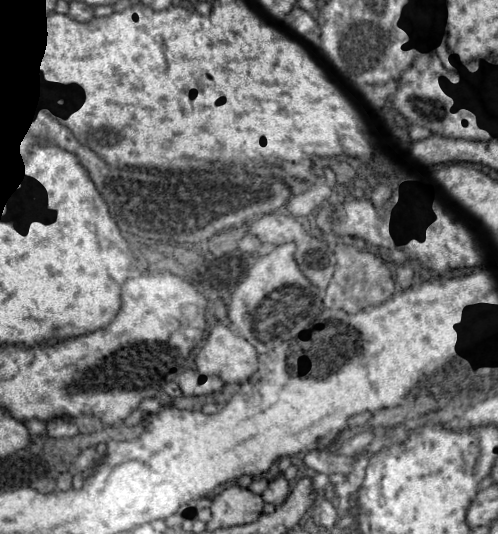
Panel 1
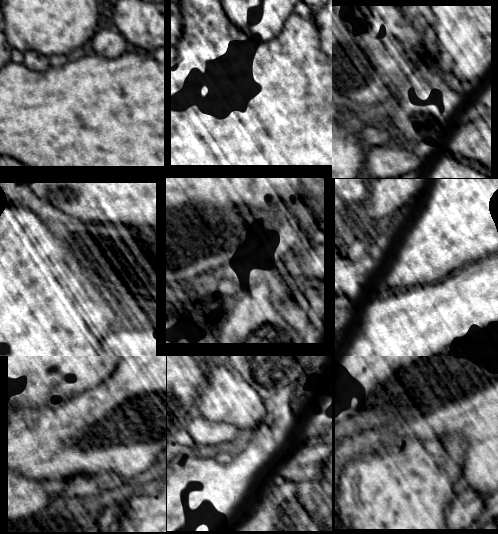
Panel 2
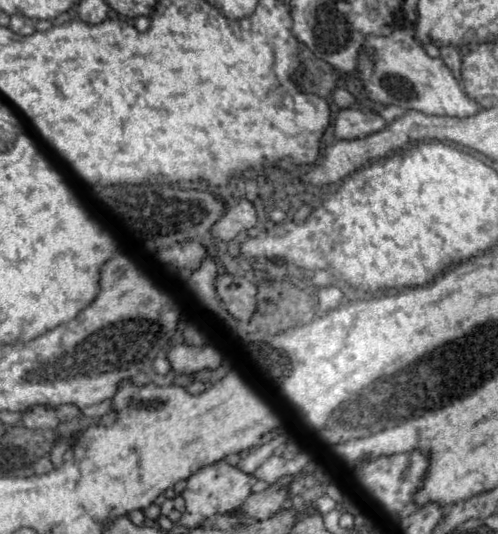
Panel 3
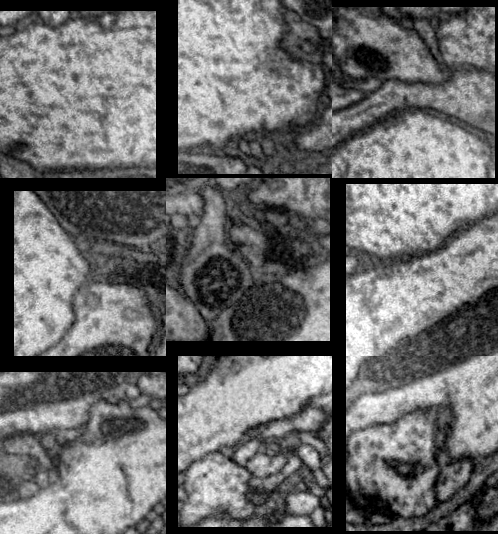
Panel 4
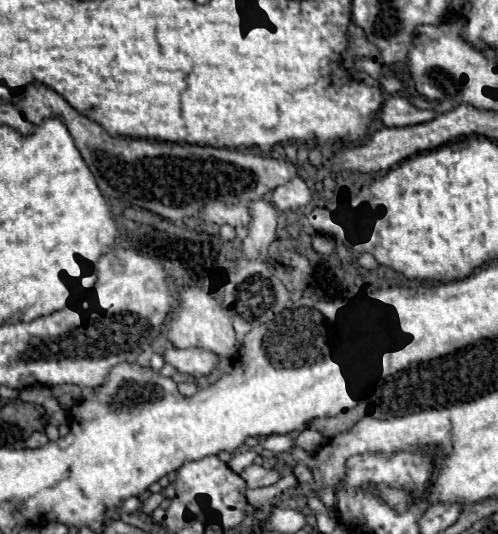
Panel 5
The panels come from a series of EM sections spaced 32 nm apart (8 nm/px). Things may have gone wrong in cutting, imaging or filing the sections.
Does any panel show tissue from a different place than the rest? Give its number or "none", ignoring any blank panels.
none

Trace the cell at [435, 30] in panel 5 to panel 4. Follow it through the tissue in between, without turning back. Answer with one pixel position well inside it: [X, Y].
[366, 43]

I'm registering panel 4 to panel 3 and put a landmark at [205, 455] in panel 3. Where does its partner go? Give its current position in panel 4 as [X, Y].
[200, 447]

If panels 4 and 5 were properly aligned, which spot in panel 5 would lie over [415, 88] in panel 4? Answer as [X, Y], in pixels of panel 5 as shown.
[487, 117]

